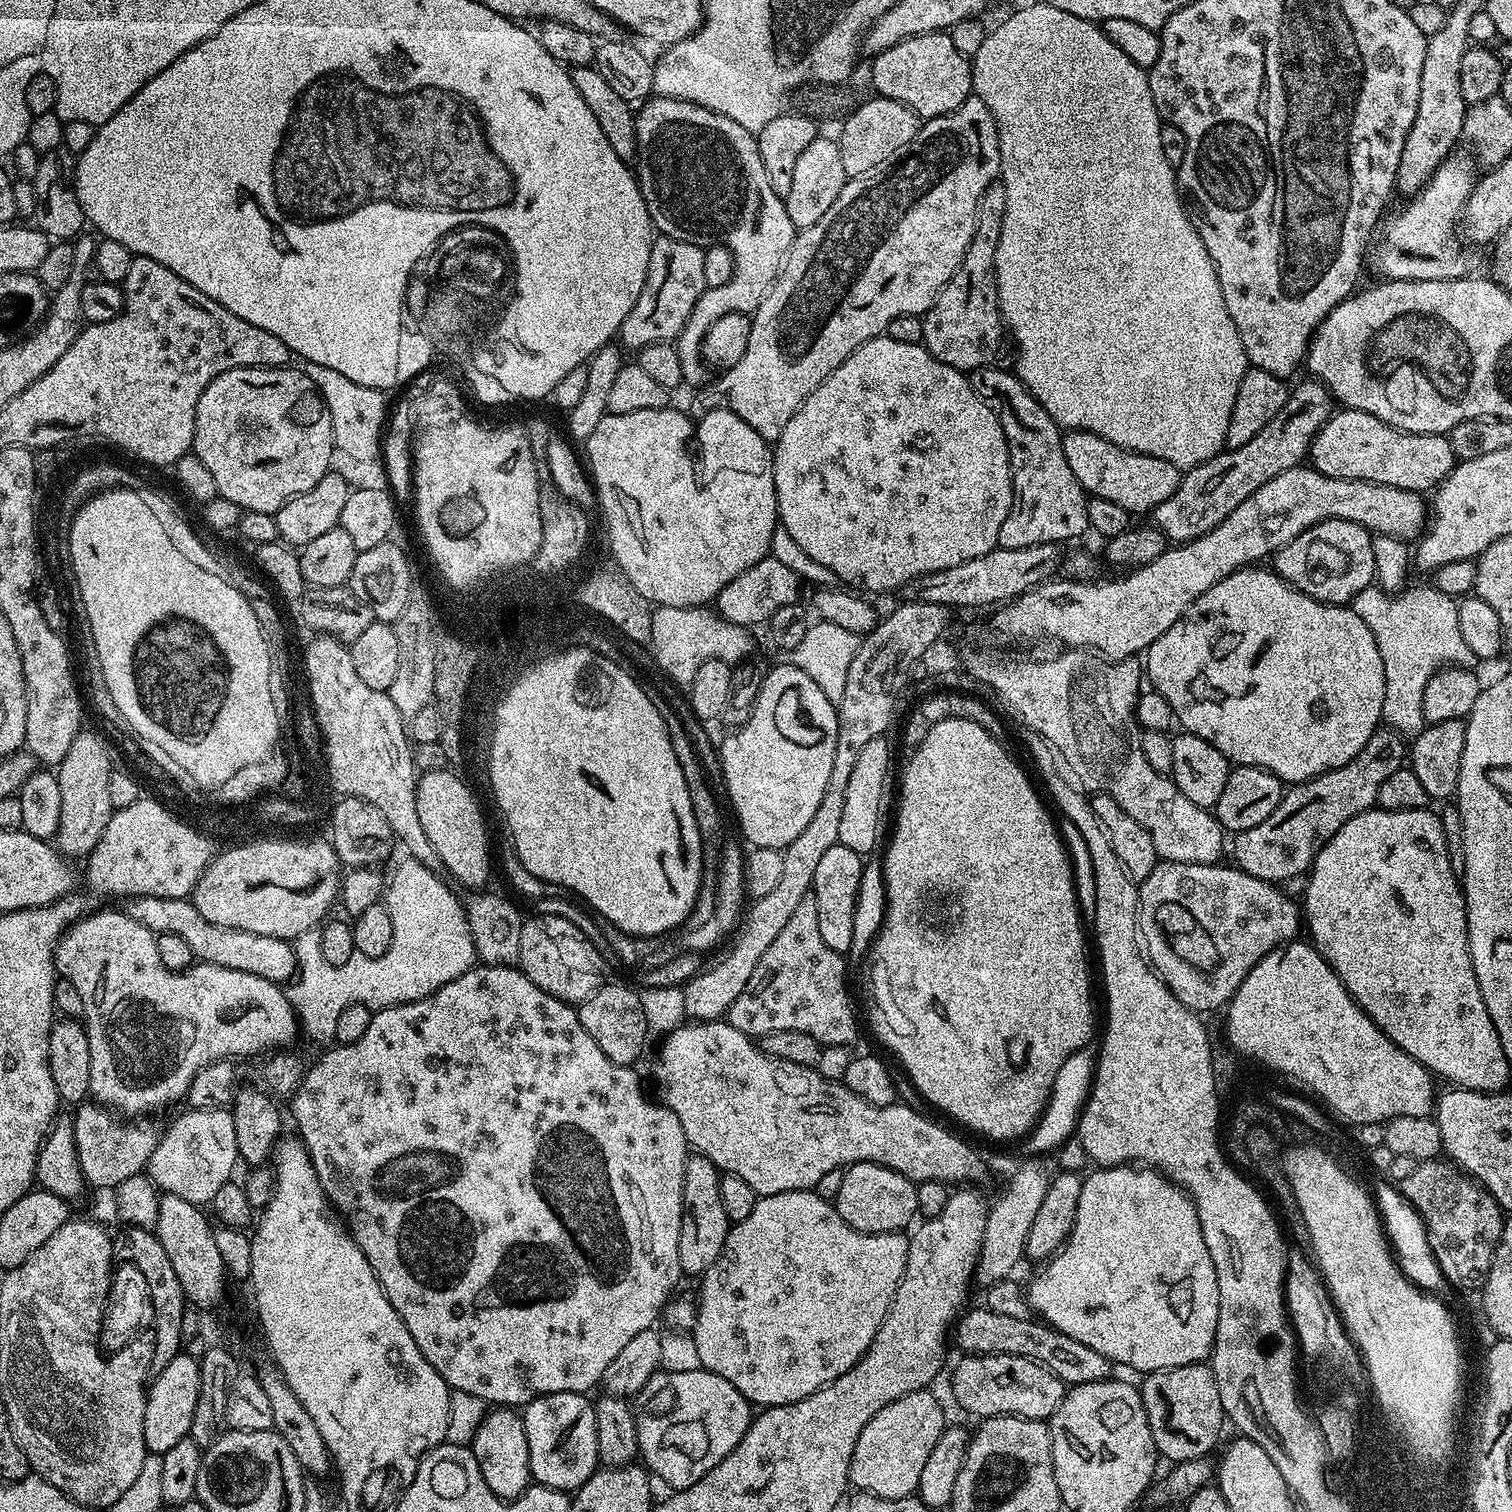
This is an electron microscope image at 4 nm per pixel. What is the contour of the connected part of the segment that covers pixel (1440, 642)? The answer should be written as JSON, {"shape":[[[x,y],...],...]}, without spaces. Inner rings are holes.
{"shape":[[[1373,586],[1362,590],[1350,601],[1354,614],[1370,626],[1370,634],[1374,634],[1374,642],[1378,642],[1378,654],[1382,654],[1382,670],[1386,674],[1382,721],[1405,738],[1416,737],[1426,727],[1422,694],[1432,675],[1449,666],[1472,668],[1478,660],[1474,650],[1470,650],[1462,639],[1457,601],[1442,594],[1435,586],[1427,587],[1409,587],[1399,594],[1389,594],[1381,587]]]}

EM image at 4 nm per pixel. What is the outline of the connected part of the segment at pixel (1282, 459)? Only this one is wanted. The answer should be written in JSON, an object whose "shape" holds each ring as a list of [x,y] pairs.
{"shape":[[[1307,379],[1302,381],[1297,388],[1293,387],[1289,391],[1286,406],[1282,406],[1282,410],[1278,410],[1278,414],[1274,414],[1274,418],[1270,418],[1270,422],[1266,422],[1266,426],[1262,426],[1262,430],[1258,430],[1258,434],[1254,434],[1254,438],[1250,438],[1250,442],[1246,442],[1246,446],[1221,450],[1214,458],[1187,469],[1183,473],[1180,488],[1174,490],[1174,494],[1170,494],[1170,498],[1166,498],[1166,502],[1162,502],[1157,508],[1152,509],[1151,523],[1169,542],[1193,540],[1214,530],[1214,526],[1218,526],[1234,510],[1238,510],[1238,506],[1242,506],[1242,502],[1246,502],[1246,498],[1250,498],[1250,494],[1254,494],[1254,490],[1258,490],[1258,486],[1266,486],[1266,482],[1270,482],[1270,478],[1291,468],[1301,467],[1305,463],[1312,447],[1312,439],[1334,411],[1332,393],[1319,380]]]}

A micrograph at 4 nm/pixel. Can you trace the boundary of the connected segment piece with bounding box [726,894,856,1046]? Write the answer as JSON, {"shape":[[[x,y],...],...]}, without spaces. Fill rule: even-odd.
{"shape":[[[811,894],[804,896],[794,909],[778,938],[770,942],[766,954],[758,958],[750,982],[726,1013],[727,1023],[749,1038],[759,1038],[778,1030],[802,1030],[822,1046],[852,1046],[856,1040],[856,1012],[848,997],[848,980],[844,977],[845,957],[830,950],[818,930],[818,906]]]}

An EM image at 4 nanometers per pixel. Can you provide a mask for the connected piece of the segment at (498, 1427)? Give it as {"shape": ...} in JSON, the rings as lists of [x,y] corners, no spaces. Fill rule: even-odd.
{"shape":[[[508,1406],[493,1407],[478,1426],[470,1447],[478,1462],[478,1470],[482,1470],[482,1478],[486,1478],[486,1486],[490,1486],[490,1490],[494,1490],[494,1494],[500,1500],[518,1498],[533,1483],[532,1471],[530,1470],[530,1446],[526,1442],[524,1417],[519,1411]]]}

